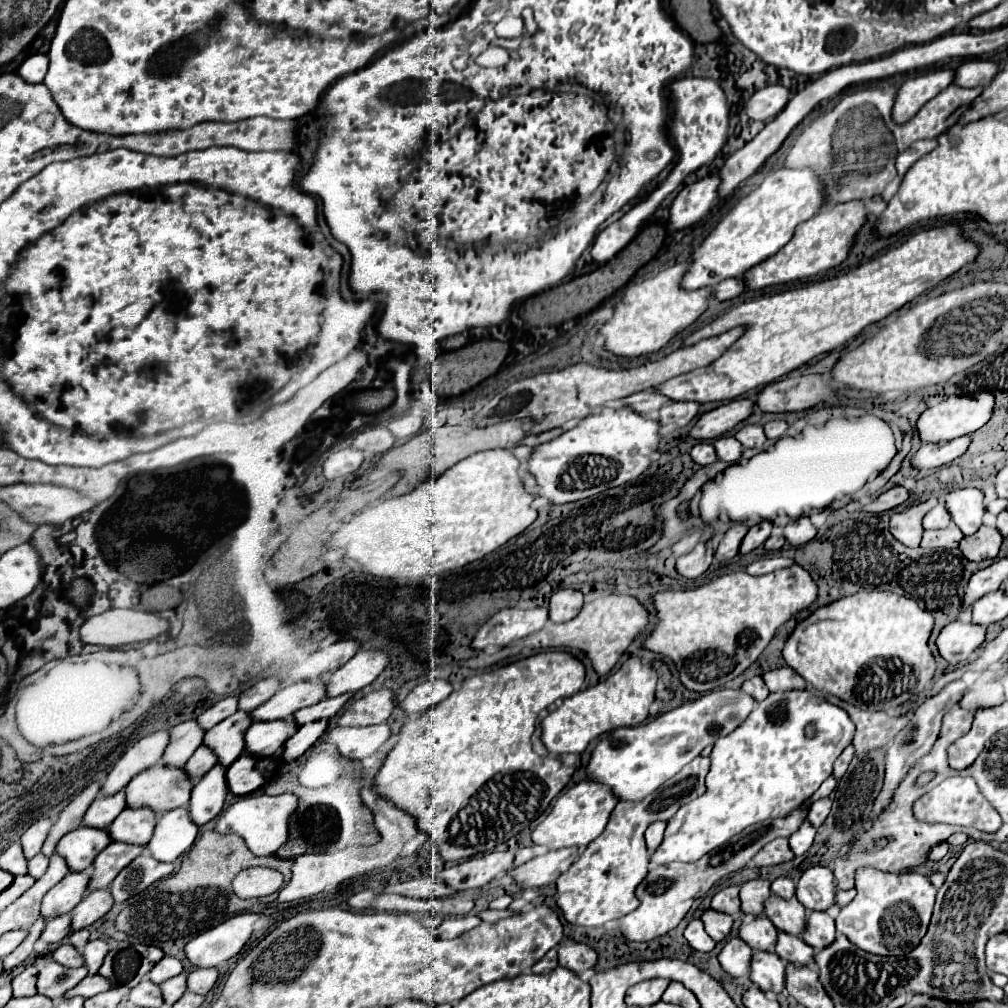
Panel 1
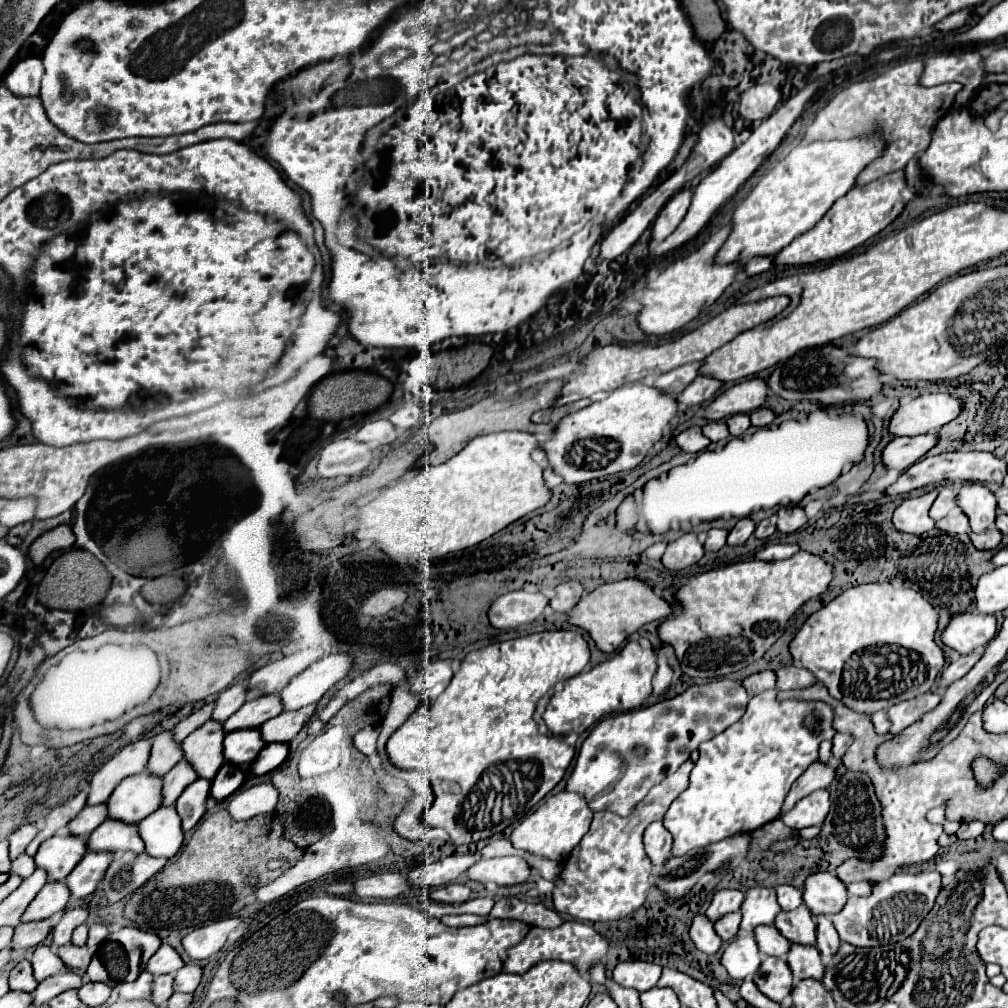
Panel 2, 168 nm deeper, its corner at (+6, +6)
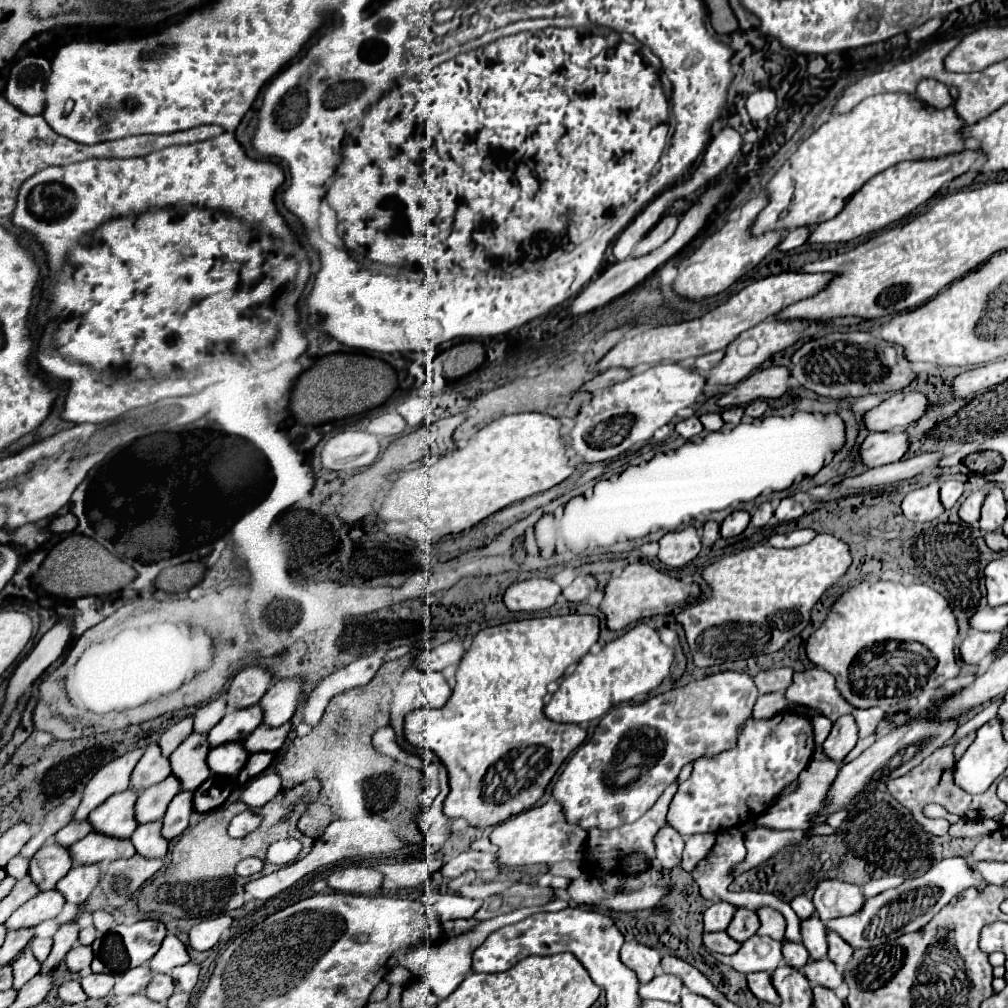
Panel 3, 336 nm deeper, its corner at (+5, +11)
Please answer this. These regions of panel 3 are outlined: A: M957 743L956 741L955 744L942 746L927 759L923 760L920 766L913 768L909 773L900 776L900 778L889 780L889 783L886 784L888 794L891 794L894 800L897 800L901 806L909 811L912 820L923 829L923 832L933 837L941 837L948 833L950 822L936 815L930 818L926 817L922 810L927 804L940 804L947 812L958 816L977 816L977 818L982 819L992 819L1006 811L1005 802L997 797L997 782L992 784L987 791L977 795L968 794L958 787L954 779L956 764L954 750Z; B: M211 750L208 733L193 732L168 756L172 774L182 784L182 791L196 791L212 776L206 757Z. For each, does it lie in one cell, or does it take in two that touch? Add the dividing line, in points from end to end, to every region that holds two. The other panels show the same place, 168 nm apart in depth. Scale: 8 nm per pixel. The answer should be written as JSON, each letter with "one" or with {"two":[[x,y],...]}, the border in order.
{"A":"one","B":"one"}

